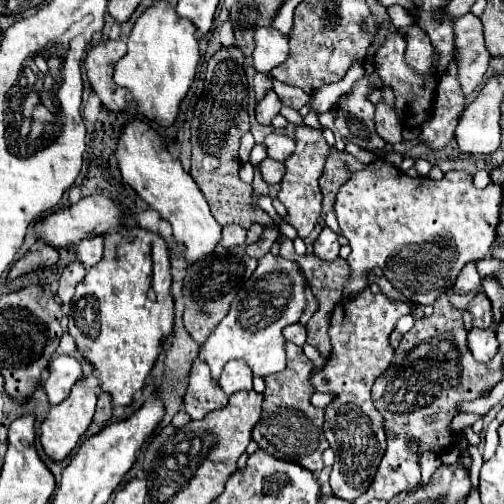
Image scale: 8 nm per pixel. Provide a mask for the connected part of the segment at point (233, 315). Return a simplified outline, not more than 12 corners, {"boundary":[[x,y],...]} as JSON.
{"boundary":[[261,258],[199,360],[285,370],[281,330],[305,306],[297,264]]}

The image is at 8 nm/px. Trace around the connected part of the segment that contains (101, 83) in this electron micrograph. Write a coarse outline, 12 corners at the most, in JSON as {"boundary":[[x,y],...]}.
{"boundary":[[123,40],[93,46],[83,62],[95,94],[109,110],[125,108],[127,90],[113,68]]}

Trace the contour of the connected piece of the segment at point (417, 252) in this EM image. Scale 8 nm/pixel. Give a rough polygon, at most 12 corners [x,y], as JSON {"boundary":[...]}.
{"boundary":[[387,160],[335,214],[365,288],[379,266],[421,306],[483,260],[501,188],[467,172],[409,178]]}

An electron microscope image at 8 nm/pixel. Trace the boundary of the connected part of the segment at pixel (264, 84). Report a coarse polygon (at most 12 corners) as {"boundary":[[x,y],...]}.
{"boundary":[[255,74],[257,100],[271,88],[269,74]]}

